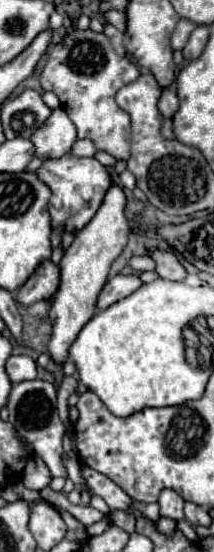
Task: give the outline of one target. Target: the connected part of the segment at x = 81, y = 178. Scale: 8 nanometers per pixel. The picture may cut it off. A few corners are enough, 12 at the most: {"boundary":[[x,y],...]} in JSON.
{"boundary":[[96,158],[44,160],[52,228],[78,232],[100,208],[110,172]]}

